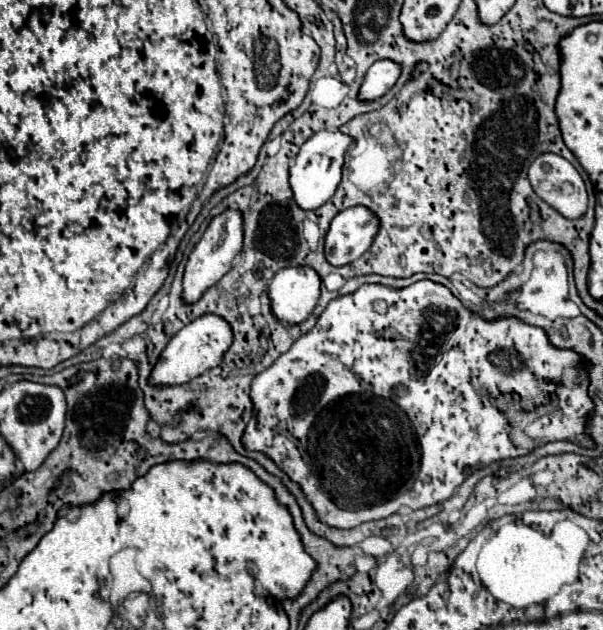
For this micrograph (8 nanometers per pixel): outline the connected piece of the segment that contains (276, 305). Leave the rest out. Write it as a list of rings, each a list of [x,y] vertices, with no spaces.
[[[309,266],[283,268],[269,284],[273,314],[287,324],[301,324],[315,308],[321,294],[321,278]]]

